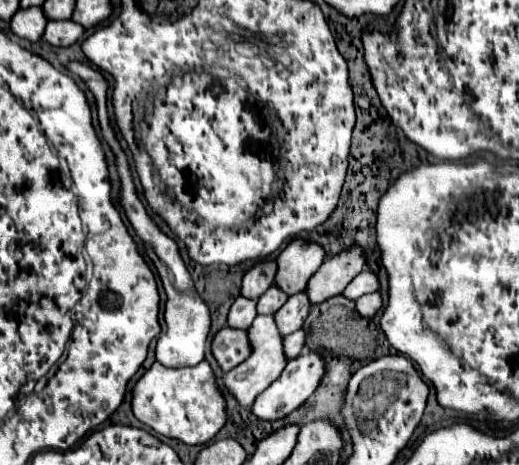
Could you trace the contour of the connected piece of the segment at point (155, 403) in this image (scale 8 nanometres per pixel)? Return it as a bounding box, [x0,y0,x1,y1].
[131,360,225,446]

